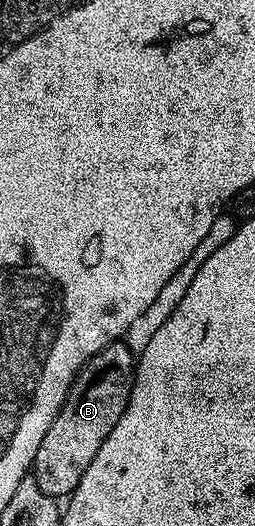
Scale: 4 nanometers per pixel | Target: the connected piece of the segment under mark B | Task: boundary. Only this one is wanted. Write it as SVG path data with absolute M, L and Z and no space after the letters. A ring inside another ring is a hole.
M120 339L102 347L102 351L83 365L73 379L54 423L50 423L50 431L46 431L30 470L36 485L42 487L46 495L64 499L78 487L82 475L86 475L86 467L90 467L94 455L98 455L98 447L102 447L106 435L114 431L114 423L122 419L135 378L134 354Z

